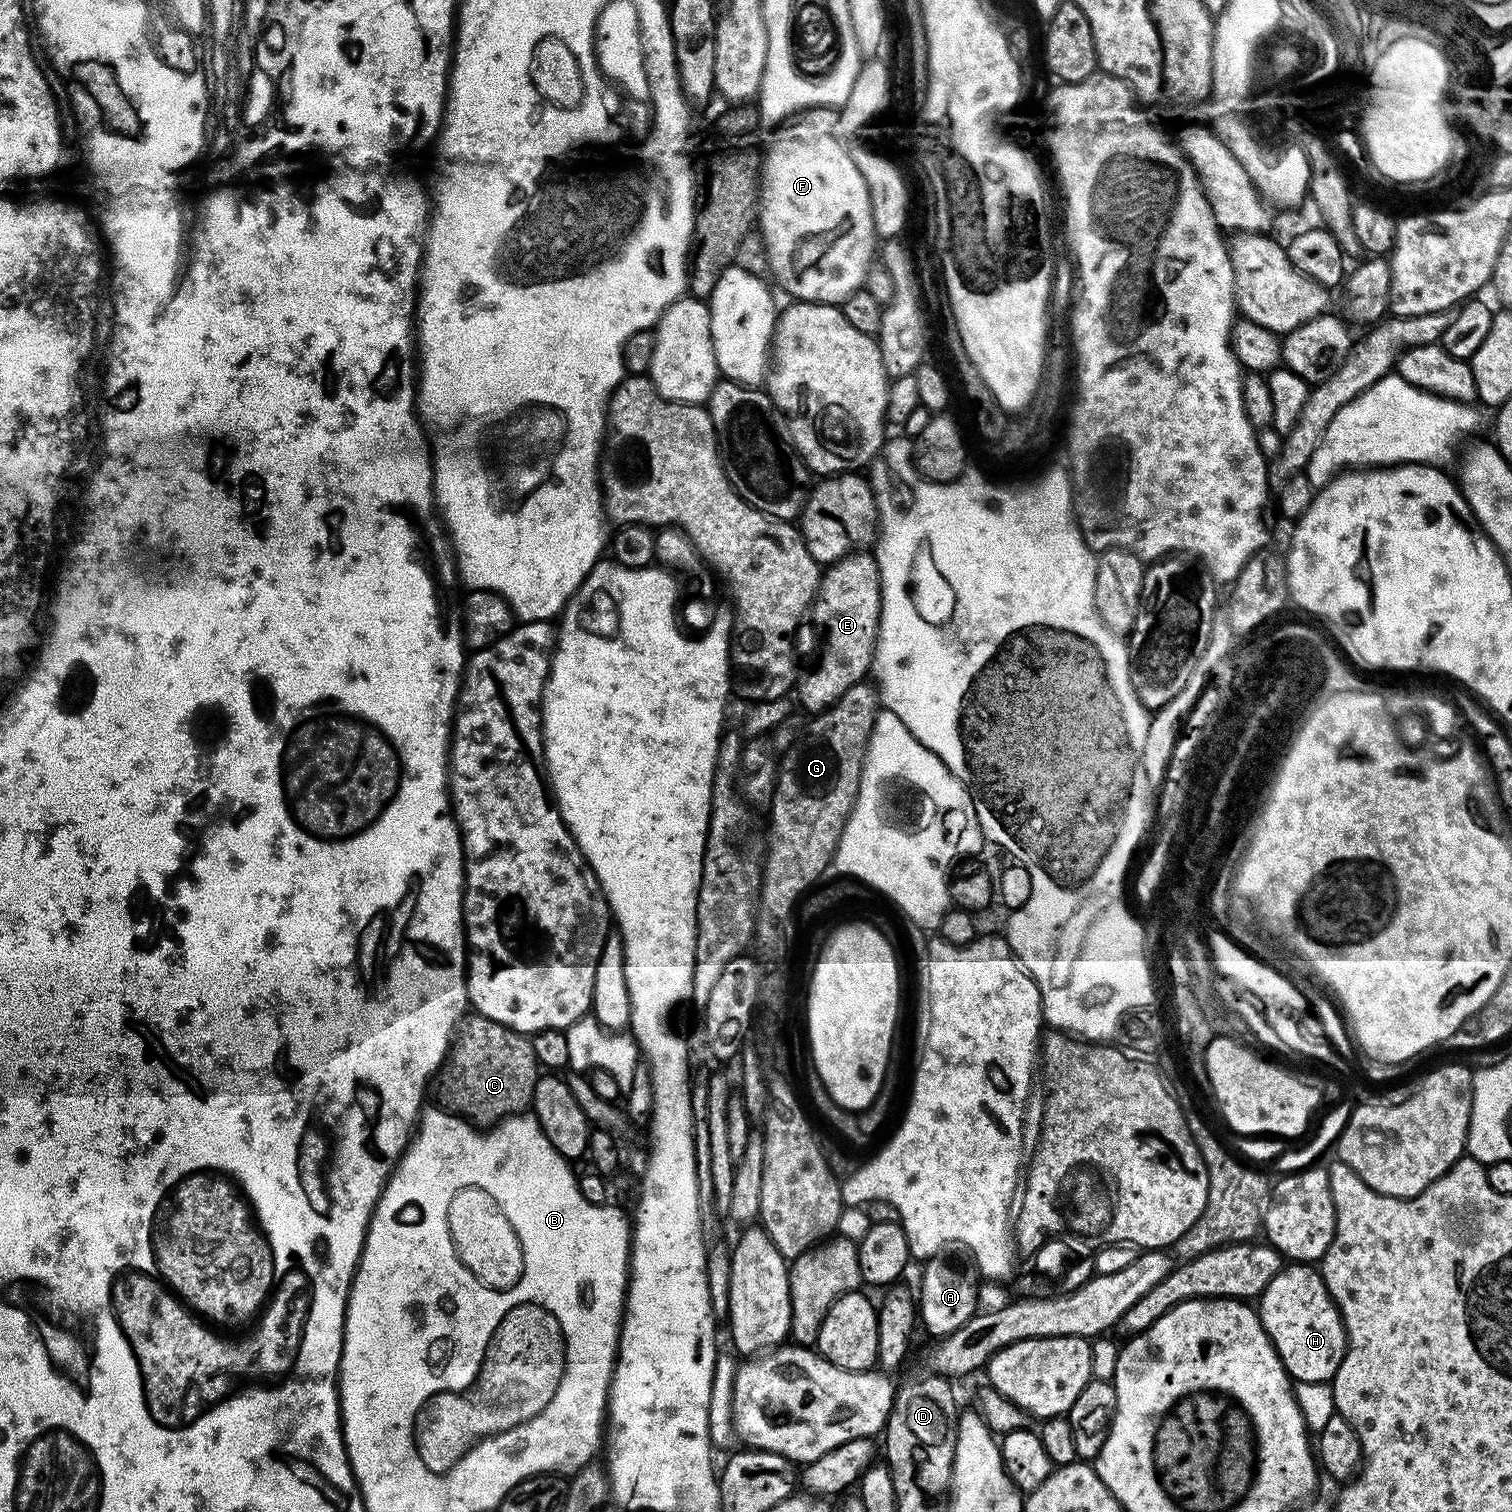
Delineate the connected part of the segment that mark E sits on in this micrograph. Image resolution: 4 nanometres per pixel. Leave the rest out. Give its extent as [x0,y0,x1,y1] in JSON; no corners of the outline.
[794,550,880,714]

